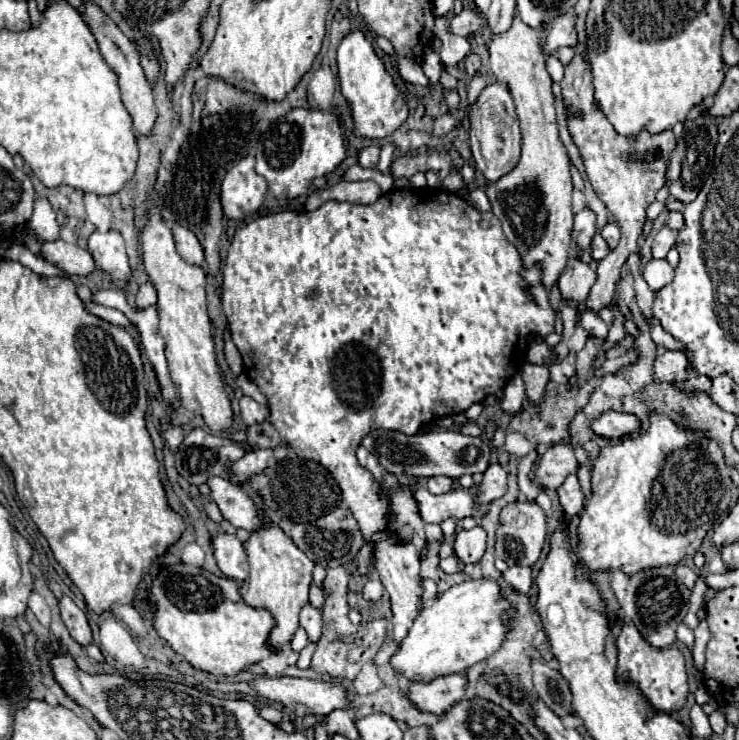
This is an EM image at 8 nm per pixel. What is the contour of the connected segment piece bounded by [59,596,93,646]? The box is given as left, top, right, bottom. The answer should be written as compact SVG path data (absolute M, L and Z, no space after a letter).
M61 596L59 608L61 608L61 618L63 618L69 634L81 646L89 646L93 642L93 636L91 636L91 628L87 624L87 618L85 618L85 612L81 608L77 608L77 604L69 596Z

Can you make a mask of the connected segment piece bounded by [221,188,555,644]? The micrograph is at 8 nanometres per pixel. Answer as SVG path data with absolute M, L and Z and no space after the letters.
M393 188L379 196L375 204L355 206L349 202L325 202L321 208L313 212L279 212L255 218L253 222L239 228L229 244L223 268L223 312L227 316L227 326L231 332L231 340L241 352L243 370L249 380L265 394L269 404L269 422L275 426L279 436L287 440L287 444L295 450L301 460L319 462L323 468L331 472L335 482L341 488L343 498L349 504L359 528L365 536L365 542L373 548L373 566L385 584L385 590L391 596L393 608L393 624L395 624L395 642L399 644L405 638L405 632L411 628L415 616L419 614L421 602L421 576L419 576L419 550L413 542L401 542L397 534L389 528L391 518L391 500L381 484L373 478L371 472L363 472L357 464L355 452L371 430L387 428L405 434L417 434L423 424L435 422L435 418L455 416L465 412L473 402L483 402L487 396L495 394L499 388L511 380L515 372L525 362L527 344L535 336L547 336L555 328L555 314L549 306L547 288L541 288L541 268L525 270L521 264L519 252L505 240L501 230L501 222L491 214L481 214L471 206L465 206L459 198L449 196L445 192L431 190L415 190L415 188Z

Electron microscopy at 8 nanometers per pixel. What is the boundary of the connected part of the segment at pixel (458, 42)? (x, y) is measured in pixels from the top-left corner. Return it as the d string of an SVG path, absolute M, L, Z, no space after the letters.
M439 16L435 20L435 36L441 42L439 56L441 56L441 64L445 68L459 64L471 52L471 44L467 38L453 36L449 32L449 18L447 16Z

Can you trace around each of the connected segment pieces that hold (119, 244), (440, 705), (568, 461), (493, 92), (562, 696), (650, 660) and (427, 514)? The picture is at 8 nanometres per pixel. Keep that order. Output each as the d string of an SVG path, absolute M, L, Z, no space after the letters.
M93 232L89 236L87 248L97 264L99 270L103 270L111 282L125 290L131 278L131 268L129 268L129 258L125 252L125 242L119 232Z
M451 674L445 678L437 678L429 684L411 684L407 696L409 700L425 712L431 714L445 714L457 700L461 700L465 696L467 690L467 674Z
M571 444L551 446L541 458L535 470L533 484L543 490L557 490L567 474L575 474L577 460Z
M499 82L485 86L477 104L469 107L468 119L469 145L476 169L483 174L487 182L503 178L517 166L521 156L521 130L509 88Z
M539 658L531 660L531 670L533 670L533 686L537 696L559 716L561 714L573 714L571 706L571 690L565 678L559 674L559 670L551 668Z
M627 620L617 638L617 650L619 650L617 680L633 682L639 688L639 692L647 698L649 706L655 712L673 712L673 710L681 710L685 706L687 692L689 692L687 670L685 670L685 658L677 646L665 648L665 650L649 648L649 644L645 644L645 640L641 640L641 634L637 632L637 628L633 628L633 624L629 624L629 620Z
M411 484L413 498L417 502L423 522L443 522L445 518L467 518L475 516L479 504L467 490L453 490L447 494L431 494L427 488Z

